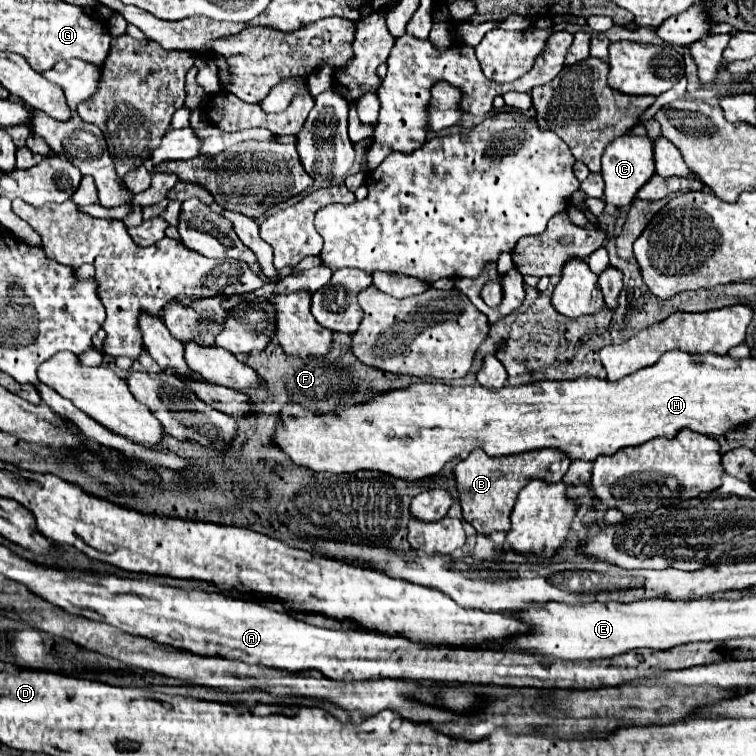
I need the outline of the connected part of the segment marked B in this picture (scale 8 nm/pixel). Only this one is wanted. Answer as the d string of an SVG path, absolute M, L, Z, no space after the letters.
M473 450L469 458L461 460L453 468L453 476L457 482L459 504L463 508L463 518L475 526L479 534L491 534L495 530L507 532L511 528L509 514L515 506L517 494L527 482L541 478L547 484L561 482L571 460L565 452L559 450L531 450L515 456L489 458L483 450Z

